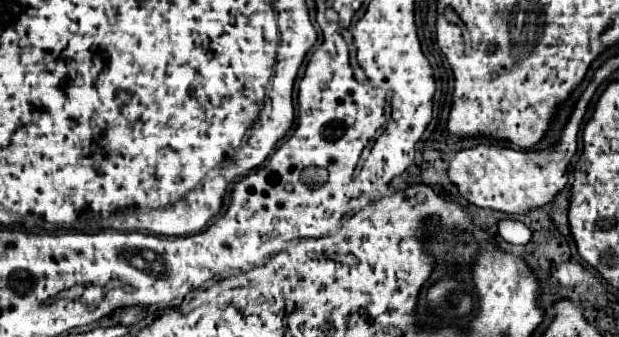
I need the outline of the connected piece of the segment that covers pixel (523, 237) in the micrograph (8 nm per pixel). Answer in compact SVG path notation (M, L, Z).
M506 219L506 221L500 221L498 223L498 233L504 241L512 243L512 245L526 245L532 237L530 229L520 223L520 221L514 221L514 219Z

